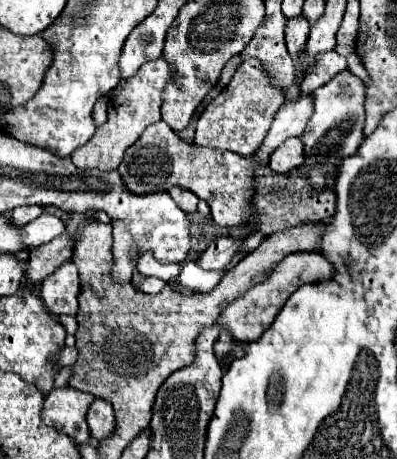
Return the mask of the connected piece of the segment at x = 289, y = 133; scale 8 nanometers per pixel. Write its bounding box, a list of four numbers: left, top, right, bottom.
[259,95,313,163]

